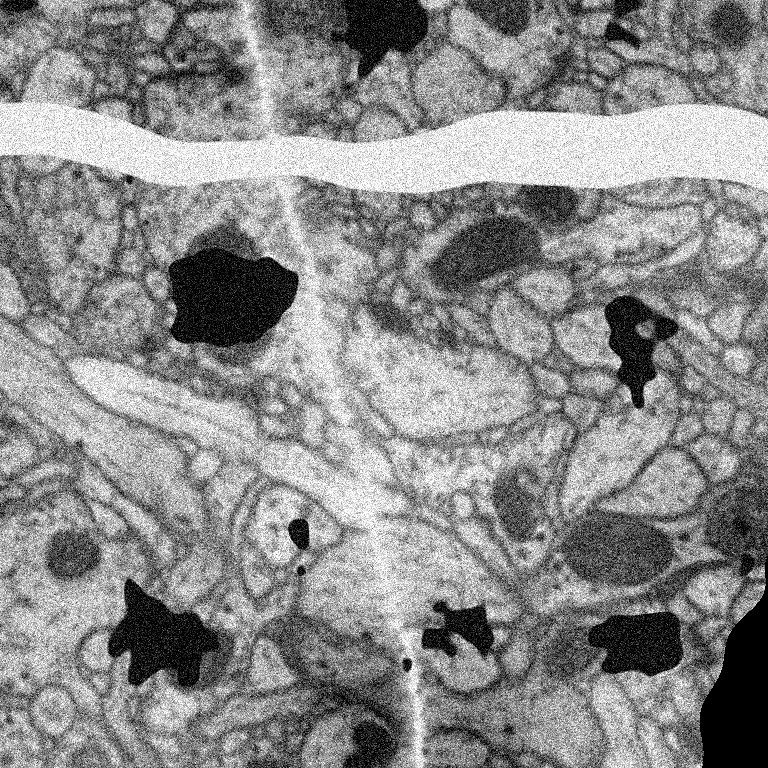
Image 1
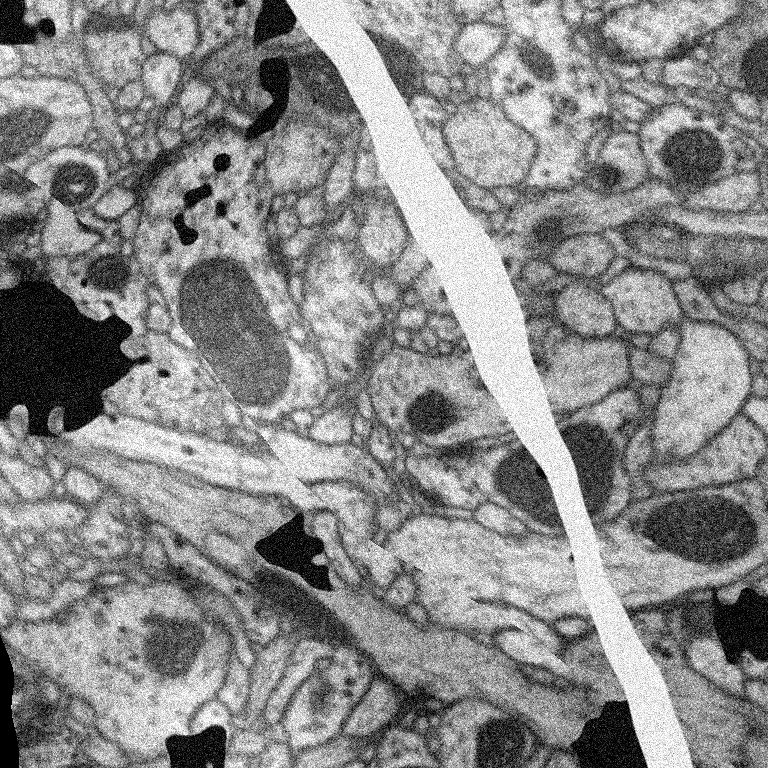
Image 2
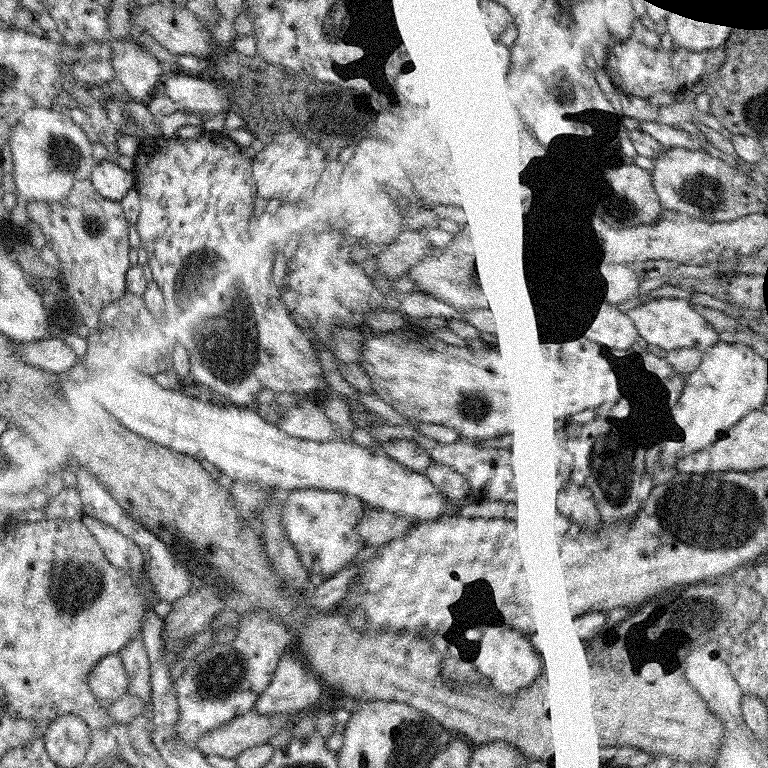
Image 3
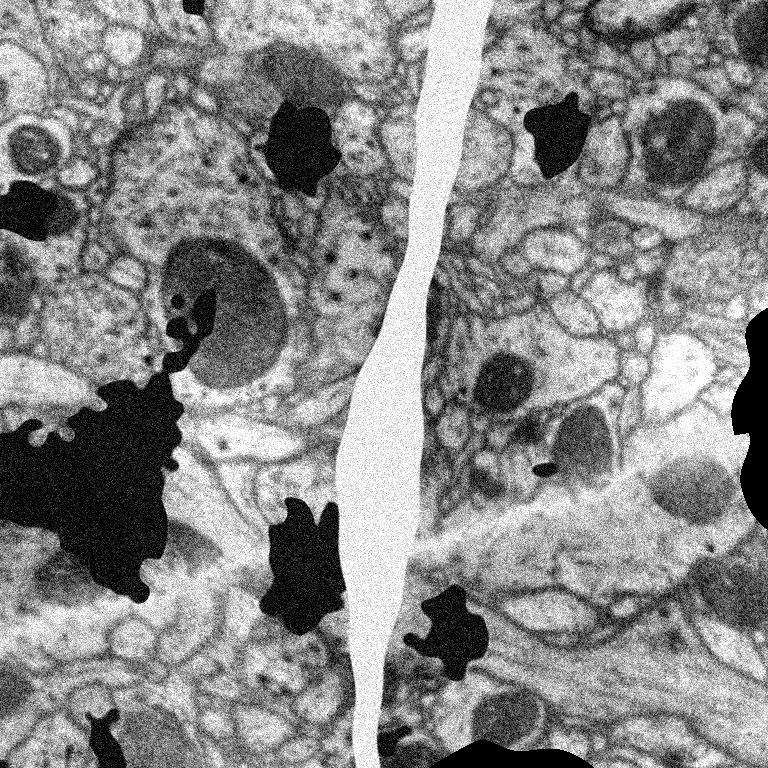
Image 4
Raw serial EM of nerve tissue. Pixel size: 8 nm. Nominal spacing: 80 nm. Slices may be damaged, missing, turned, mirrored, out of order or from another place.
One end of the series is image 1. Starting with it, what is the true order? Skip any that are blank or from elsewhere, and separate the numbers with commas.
1, 3, 2, 4

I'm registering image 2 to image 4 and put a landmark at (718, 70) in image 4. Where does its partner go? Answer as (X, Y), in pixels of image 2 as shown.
(723, 101)

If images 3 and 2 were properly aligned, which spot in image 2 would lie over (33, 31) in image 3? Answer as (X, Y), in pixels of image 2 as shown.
(74, 76)

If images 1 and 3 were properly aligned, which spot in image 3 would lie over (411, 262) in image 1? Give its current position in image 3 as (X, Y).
(420, 277)

